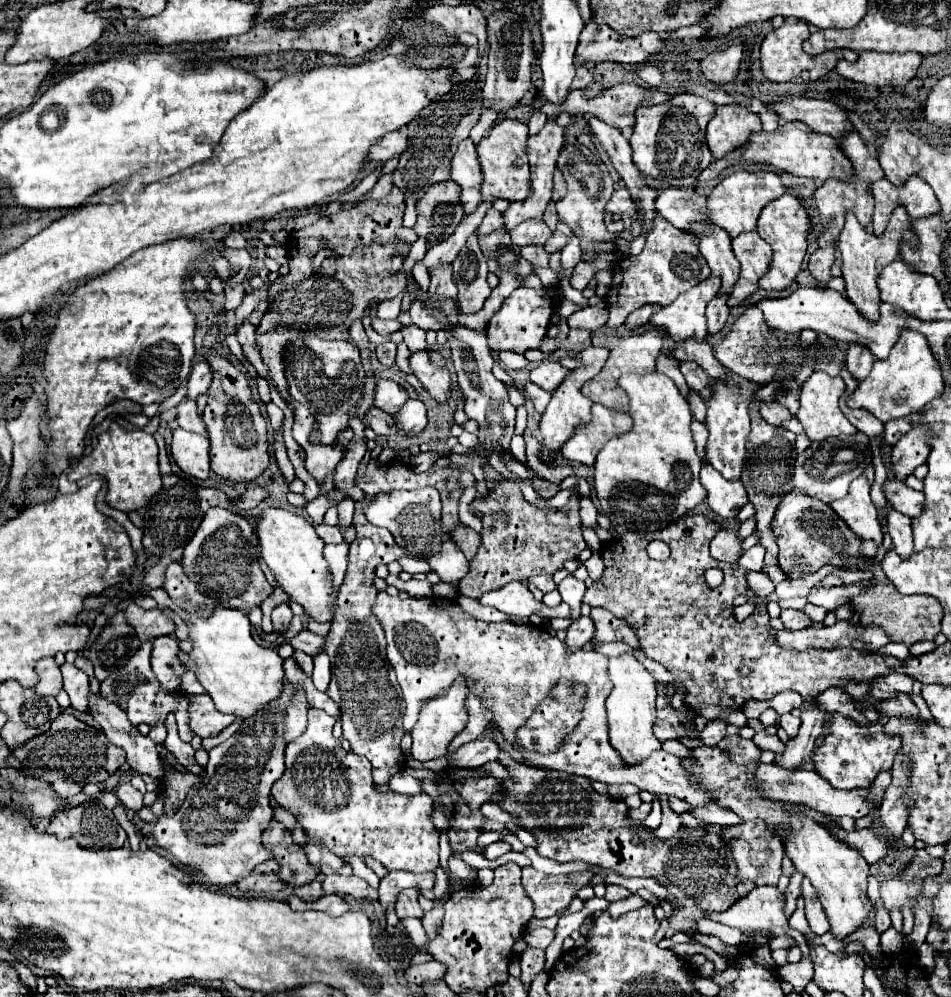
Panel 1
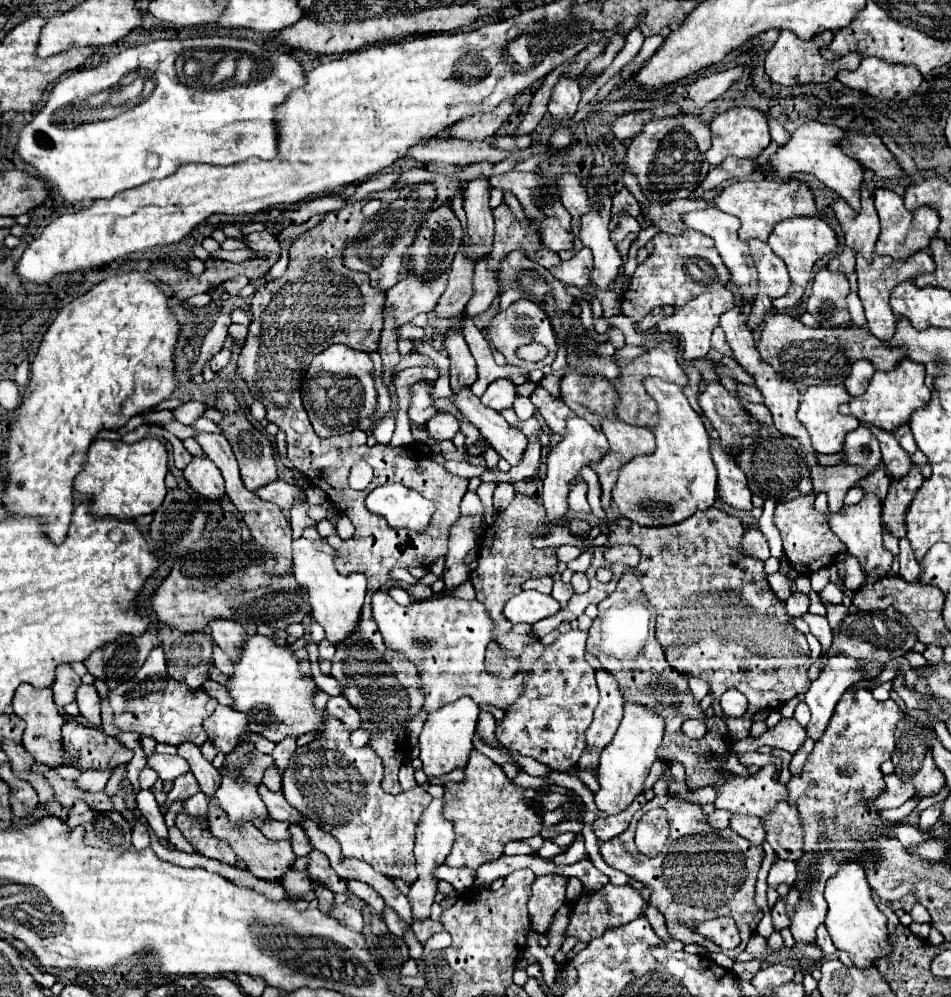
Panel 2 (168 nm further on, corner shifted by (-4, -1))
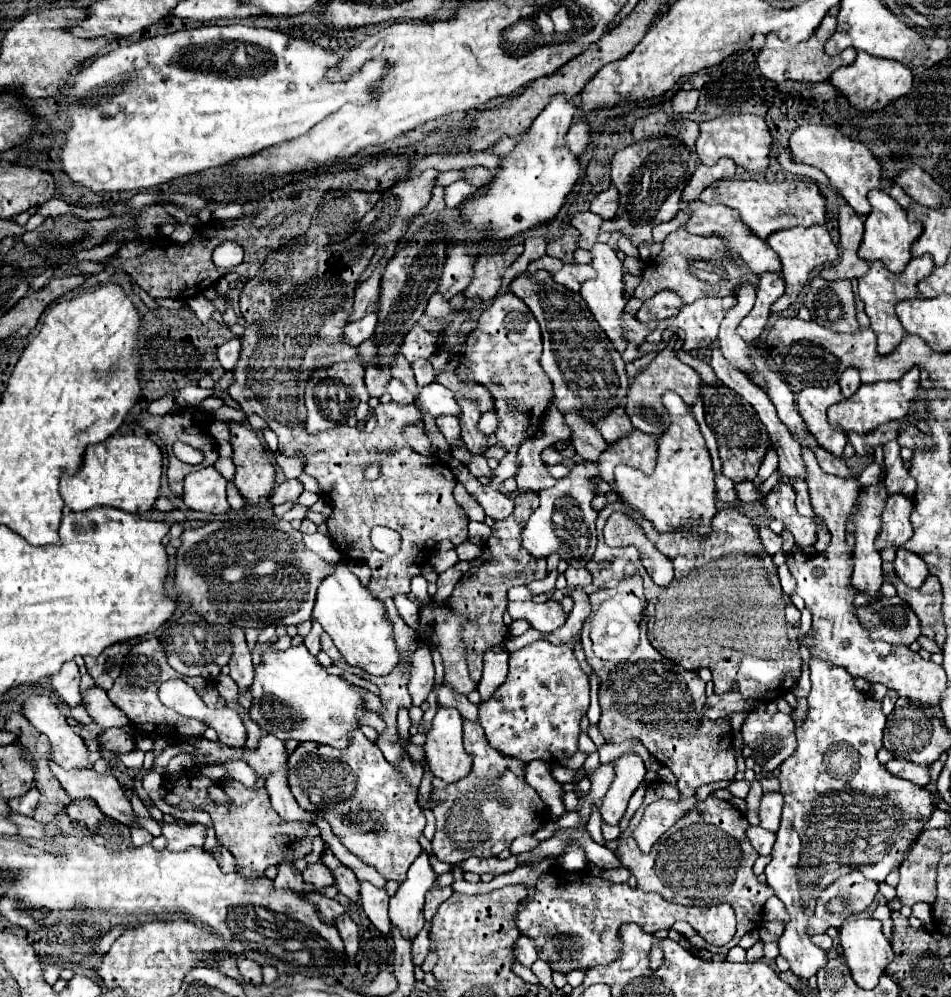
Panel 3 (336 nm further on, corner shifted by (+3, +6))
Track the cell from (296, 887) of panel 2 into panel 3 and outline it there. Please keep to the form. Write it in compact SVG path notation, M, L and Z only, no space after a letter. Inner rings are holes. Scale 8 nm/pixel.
M321 862L307 866L307 870L303 872L303 878L305 878L305 882L313 884L319 892L321 892L323 888L327 888L327 886L333 886L333 884L335 884L333 874L331 874L331 872L329 872L329 868L327 868L325 864L321 864Z

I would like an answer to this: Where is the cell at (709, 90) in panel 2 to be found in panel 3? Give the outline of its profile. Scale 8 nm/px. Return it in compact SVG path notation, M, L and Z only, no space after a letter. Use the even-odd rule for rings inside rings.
M679 90L671 104L673 104L673 114L687 114L687 112L693 112L695 106L697 106L697 100L699 100L699 92L697 90Z

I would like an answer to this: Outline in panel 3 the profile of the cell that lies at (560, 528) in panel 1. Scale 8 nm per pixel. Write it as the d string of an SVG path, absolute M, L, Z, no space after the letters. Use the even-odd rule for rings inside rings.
M532 492L521 493L521 499L515 501L512 514L504 520L496 521L497 536L491 536L487 540L487 548L493 552L493 560L465 572L457 586L453 588L451 596L447 598L457 612L465 612L469 616L469 624L465 624L465 650L467 650L467 664L469 664L469 674L473 676L473 682L481 680L483 672L483 654L485 650L499 646L505 642L505 636L509 634L509 628L503 624L503 612L507 608L507 590L509 584L529 584L533 580L541 580L547 576L547 564L545 560L535 560L525 552L521 546L521 530L539 506L538 494Z

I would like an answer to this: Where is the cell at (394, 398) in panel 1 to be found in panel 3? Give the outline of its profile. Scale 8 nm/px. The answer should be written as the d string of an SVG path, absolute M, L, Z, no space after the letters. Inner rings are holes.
M433 382L429 386L423 386L419 390L419 406L425 408L435 418L437 416L447 416L447 414L461 416L457 396L449 388L445 388L437 382Z

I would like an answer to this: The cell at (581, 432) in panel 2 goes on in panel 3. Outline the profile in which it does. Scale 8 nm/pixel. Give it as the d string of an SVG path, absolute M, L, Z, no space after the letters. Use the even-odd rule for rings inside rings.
M583 462L571 468L567 478L557 480L557 484L539 494L541 506L533 512L523 530L523 546L535 558L549 558L551 554L559 554L561 560L573 562L589 562L597 548L597 532L595 520L597 510L593 510L591 502L595 498L593 478L597 476L597 462Z

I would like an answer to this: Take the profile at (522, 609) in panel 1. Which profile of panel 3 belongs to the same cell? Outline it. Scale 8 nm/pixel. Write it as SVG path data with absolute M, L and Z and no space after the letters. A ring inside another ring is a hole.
M509 602L507 612L511 614L513 620L527 620L531 624L531 628L539 630L539 632L553 632L555 628L559 628L561 624L565 624L567 614L563 612L561 602Z

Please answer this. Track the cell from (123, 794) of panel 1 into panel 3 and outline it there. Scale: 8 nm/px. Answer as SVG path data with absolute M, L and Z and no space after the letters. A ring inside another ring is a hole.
M161 824L163 836L167 838L169 850L187 850L191 846L203 846L207 836L207 826L191 824L191 826L177 826L177 824Z

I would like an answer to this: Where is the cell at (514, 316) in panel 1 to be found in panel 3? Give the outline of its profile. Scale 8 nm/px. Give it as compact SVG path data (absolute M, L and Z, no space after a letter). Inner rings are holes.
M503 292L499 294L479 316L477 322L477 330L473 330L467 336L465 342L465 366L467 366L467 380L485 386L491 392L493 398L493 408L499 420L497 426L497 440L501 446L505 446L509 452L505 454L505 458L501 460L499 468L495 468L495 476L489 478L491 486L497 488L503 480L511 478L517 474L517 448L525 442L531 440L537 430L541 428L541 418L547 414L549 410L549 402L553 398L553 384L549 380L549 376L545 376L541 364L541 332L539 332L539 324L535 320L535 316L529 312L527 304L521 304L521 300L517 300L517 296L513 296L513 292Z

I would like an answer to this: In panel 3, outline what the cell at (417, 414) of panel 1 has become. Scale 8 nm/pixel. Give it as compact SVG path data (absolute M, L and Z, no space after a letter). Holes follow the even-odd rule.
M439 416L435 422L437 422L439 432L445 436L449 448L459 448L459 446L463 446L461 426L459 426L459 420L457 420L455 416Z

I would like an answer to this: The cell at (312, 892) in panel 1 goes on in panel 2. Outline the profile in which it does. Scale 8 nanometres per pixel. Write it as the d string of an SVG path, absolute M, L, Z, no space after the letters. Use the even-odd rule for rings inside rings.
M316 885L314 893L316 893L316 899L318 899L318 909L322 909L322 911L328 913L330 907L332 907L332 903L334 903L334 893L328 891L324 885Z

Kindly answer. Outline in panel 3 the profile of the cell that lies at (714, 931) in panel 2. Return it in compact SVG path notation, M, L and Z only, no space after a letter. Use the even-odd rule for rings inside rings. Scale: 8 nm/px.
M555 866L537 880L533 898L529 902L519 902L517 908L519 932L535 940L539 960L563 974L613 962L621 952L619 928L623 924L637 924L645 932L655 934L659 930L669 930L677 920L689 922L693 930L713 946L725 946L735 936L735 912L729 904L679 906L663 900L657 892L633 890L629 884L615 884L585 870L567 872Z

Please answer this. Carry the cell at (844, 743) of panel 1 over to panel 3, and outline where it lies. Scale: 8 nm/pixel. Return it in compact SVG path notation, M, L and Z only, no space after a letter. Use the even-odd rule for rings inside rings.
M813 658L811 666L811 692L809 692L809 712L801 726L797 726L797 748L779 766L779 782L783 794L783 818L777 832L777 842L771 854L771 862L765 868L767 884L775 890L775 896L785 904L791 922L779 938L781 956L789 962L791 972L809 980L815 976L825 962L827 954L811 942L805 930L807 920L813 916L815 898L829 884L829 868L851 868L865 874L875 882L883 882L885 876L899 868L903 854L915 844L919 832L935 812L935 794L927 788L919 788L901 780L885 770L877 760L877 750L883 746L883 728L887 716L881 710L881 702L873 700L869 694L855 690L853 676L845 668L833 666Z

